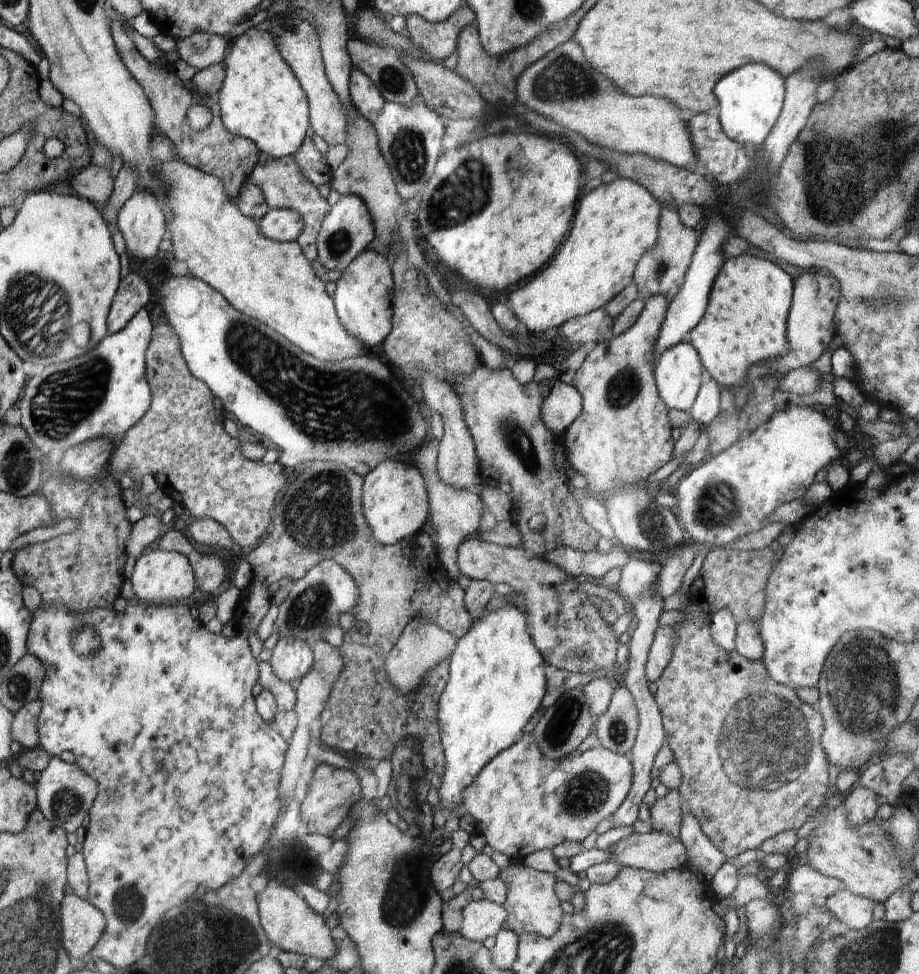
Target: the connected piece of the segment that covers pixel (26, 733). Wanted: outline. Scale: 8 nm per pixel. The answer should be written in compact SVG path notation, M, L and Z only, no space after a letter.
M39 699L23 704L16 713L12 734L21 744L23 750L33 749L39 745L39 732L37 729L38 713L41 711Z

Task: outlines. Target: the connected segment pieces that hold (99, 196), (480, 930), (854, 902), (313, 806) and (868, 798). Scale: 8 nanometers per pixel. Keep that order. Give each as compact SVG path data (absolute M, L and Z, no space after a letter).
M92 163L82 172L71 177L69 181L79 197L100 206L110 204L115 184L110 176L110 168L101 168Z
M488 899L470 901L462 910L462 924L459 932L471 941L483 942L490 936L496 936L506 922L506 909Z
M848 889L825 899L827 910L850 929L866 928L879 915L878 905L869 898L852 894Z
M320 763L313 771L306 796L299 808L301 820L304 823L303 831L332 836L360 798L362 798L361 784L357 774L352 769L339 769L326 763Z
M856 784L846 794L843 802L845 813L849 821L856 826L860 826L865 822L876 819L876 811L878 810L878 802L876 802L876 794L869 788Z

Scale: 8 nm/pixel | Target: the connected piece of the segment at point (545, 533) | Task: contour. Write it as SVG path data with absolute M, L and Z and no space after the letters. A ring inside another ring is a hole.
M483 360L468 376L454 373L447 382L461 400L463 417L475 444L479 471L484 472L484 482L488 482L488 472L491 472L496 482L507 482L512 486L511 498L516 496L520 500L513 523L523 536L521 548L526 556L542 558L556 547L570 547L585 553L596 551L601 536L582 518L564 468L554 464L553 447L559 439L539 415L554 382L532 380L520 384L510 369L493 370ZM534 514L546 516L546 526L538 532L528 527L528 520Z

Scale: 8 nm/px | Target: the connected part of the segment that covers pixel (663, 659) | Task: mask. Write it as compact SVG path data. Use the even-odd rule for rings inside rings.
M673 626L657 628L645 664L645 675L648 681L656 682L660 678L670 662L676 639L676 629Z

